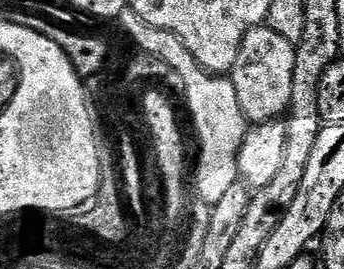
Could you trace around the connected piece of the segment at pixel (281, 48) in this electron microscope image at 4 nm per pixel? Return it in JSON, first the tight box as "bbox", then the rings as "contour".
{"bbox":[229,26,295,123],"contour":[[[254,26],[245,36],[243,46],[237,52],[235,67],[229,71],[241,112],[248,123],[274,122],[286,115],[293,96],[293,64],[295,43],[277,36],[271,27]]]}

